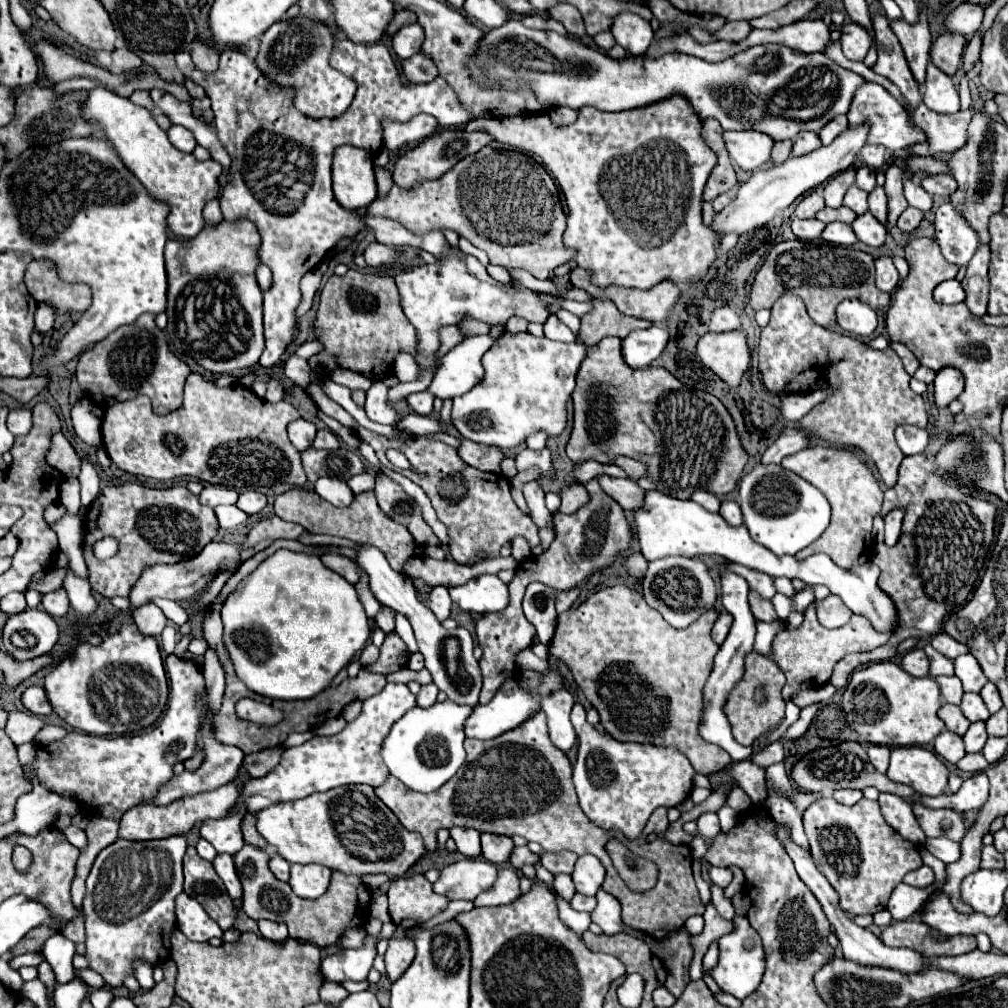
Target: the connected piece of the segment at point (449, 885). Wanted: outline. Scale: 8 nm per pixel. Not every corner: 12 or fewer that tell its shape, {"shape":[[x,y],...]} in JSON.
{"shape":[[490,861],[446,865],[434,891],[474,901],[492,889],[498,869]]}

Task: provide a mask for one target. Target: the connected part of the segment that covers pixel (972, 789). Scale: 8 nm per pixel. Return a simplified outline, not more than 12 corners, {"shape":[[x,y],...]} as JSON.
{"shape":[[986,773],[968,777],[954,795],[916,797],[926,807],[958,813],[980,809],[988,801]]}

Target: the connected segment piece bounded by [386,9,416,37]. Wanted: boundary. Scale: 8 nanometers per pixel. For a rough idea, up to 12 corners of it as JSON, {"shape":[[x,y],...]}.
{"shape":[[406,9],[396,11],[386,33],[392,37],[398,29],[416,23],[416,15]]}

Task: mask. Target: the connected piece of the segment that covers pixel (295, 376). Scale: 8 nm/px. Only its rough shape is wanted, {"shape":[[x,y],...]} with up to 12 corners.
{"shape":[[292,355],[284,373],[300,387],[308,387],[310,365]]}

